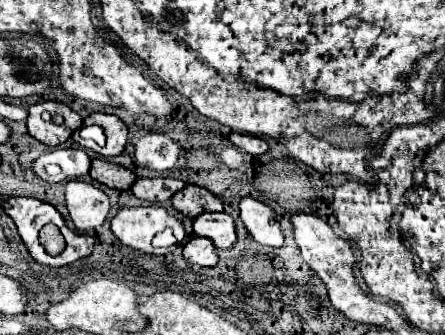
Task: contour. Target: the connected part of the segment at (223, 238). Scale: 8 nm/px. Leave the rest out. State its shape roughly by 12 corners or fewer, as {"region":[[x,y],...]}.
{"region":[[204,212],[194,220],[196,236],[216,248],[236,242],[234,220],[226,212]]}

